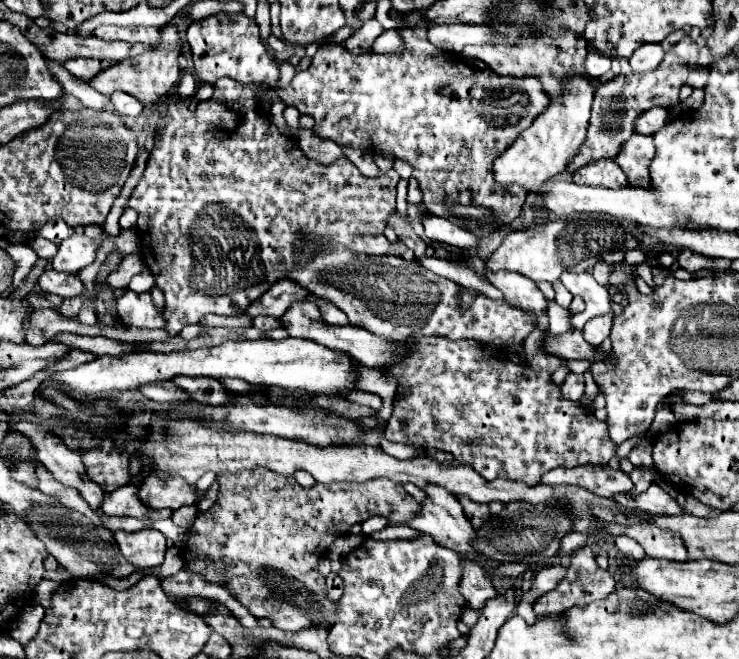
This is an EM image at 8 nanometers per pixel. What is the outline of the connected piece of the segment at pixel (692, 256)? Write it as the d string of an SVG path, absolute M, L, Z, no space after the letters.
M680 249L678 265L682 269L686 269L688 273L694 273L694 271L700 271L700 269L708 269L710 265L714 265L714 261L700 257L700 253L692 253L690 249Z

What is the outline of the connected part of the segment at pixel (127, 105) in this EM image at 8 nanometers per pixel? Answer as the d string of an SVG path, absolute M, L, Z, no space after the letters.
M114 93L110 99L116 107L116 113L120 117L126 117L126 119L136 119L144 109L140 105L140 101L136 101L136 97L132 97L128 93Z

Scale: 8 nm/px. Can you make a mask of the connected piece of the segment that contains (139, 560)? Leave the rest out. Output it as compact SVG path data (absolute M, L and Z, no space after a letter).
M142 529L136 533L116 531L114 539L122 551L122 555L140 569L156 567L164 561L166 553L166 537L154 529Z

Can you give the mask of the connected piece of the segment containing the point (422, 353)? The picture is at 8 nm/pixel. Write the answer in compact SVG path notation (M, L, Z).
M440 337L432 343L418 343L414 347L414 355L408 357L400 369L390 369L390 373L410 393L394 403L392 417L384 431L386 439L422 449L434 447L448 451L454 459L472 465L474 471L488 481L502 477L534 487L550 469L588 463L608 465L616 455L616 445L612 445L608 437L608 425L598 421L594 413L584 409L580 403L564 399L560 395L560 387L552 383L550 373L534 373L524 363L514 365L492 351L486 353L478 341L444 341L444 337Z

